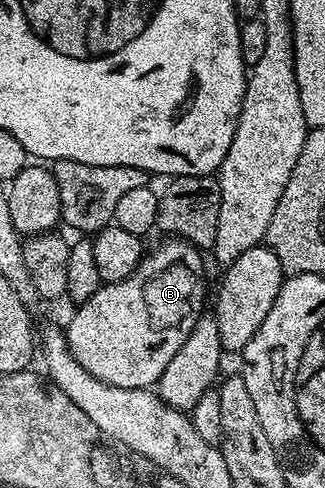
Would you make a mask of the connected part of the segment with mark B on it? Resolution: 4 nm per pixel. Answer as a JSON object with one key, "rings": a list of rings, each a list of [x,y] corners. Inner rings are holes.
{"rings":[[[169,237],[164,241],[166,243],[159,244],[150,255],[149,252],[142,254],[140,261],[137,262],[136,269],[126,279],[118,283],[104,284],[97,290],[95,297],[91,297],[86,303],[80,304],[74,310],[77,312],[69,319],[69,327],[66,326],[64,328],[65,339],[69,342],[69,349],[75,357],[75,361],[79,361],[79,365],[91,377],[95,377],[107,385],[115,385],[123,389],[152,388],[159,381],[163,369],[167,369],[167,364],[171,361],[171,357],[175,357],[175,353],[179,353],[179,345],[183,345],[183,341],[187,341],[187,337],[191,335],[191,329],[195,329],[197,322],[203,318],[204,311],[201,310],[205,307],[205,263],[201,260],[202,252],[185,239]]]}

